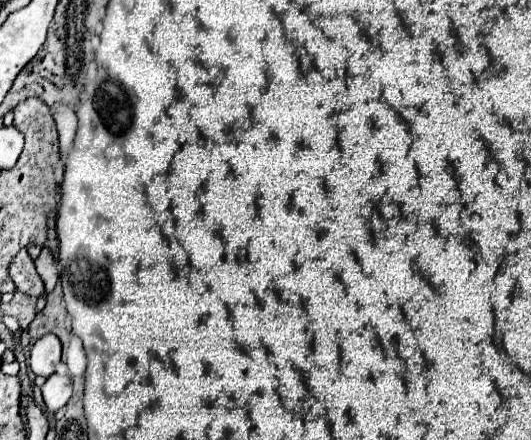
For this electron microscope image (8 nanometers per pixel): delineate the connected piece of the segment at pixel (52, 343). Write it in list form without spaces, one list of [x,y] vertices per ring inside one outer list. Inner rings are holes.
[[[45,334],[31,348],[31,370],[37,376],[51,376],[61,362],[61,340],[55,334]]]

